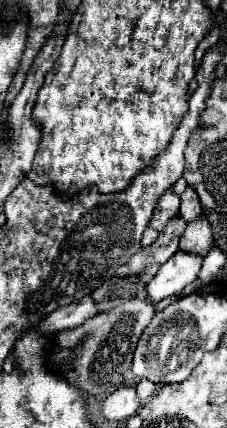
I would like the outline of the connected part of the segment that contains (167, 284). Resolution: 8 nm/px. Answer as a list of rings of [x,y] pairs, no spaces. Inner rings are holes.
[[[177,251],[171,257],[171,261],[167,261],[163,269],[159,269],[159,273],[147,285],[151,303],[157,303],[169,295],[183,291],[183,287],[187,287],[189,283],[197,279],[201,265],[203,265],[203,257],[185,253],[185,251]]]

